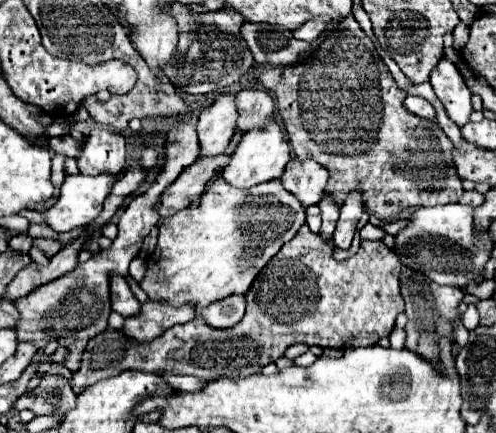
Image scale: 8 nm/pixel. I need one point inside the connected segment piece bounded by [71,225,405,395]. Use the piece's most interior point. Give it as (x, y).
(303, 295)

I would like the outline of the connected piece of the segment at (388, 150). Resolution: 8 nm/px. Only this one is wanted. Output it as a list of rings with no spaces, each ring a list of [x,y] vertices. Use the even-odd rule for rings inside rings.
[[[353,15],[339,21],[339,27],[329,31],[331,41],[321,41],[315,51],[291,67],[271,67],[253,69],[251,85],[271,91],[277,101],[279,115],[283,119],[287,141],[293,153],[303,159],[315,159],[329,171],[329,183],[323,195],[331,195],[335,205],[341,207],[353,189],[363,191],[363,205],[369,213],[383,221],[395,221],[397,215],[409,207],[433,207],[445,203],[457,203],[463,195],[459,177],[455,177],[455,167],[451,161],[451,141],[433,121],[421,119],[409,113],[403,105],[407,91],[403,91],[391,77],[387,65],[379,57],[373,41],[359,27]],[[435,151],[439,153],[439,163],[435,169],[415,169],[415,161],[409,163],[409,153]]]

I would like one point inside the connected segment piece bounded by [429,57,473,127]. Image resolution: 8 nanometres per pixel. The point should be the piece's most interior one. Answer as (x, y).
(449, 86)

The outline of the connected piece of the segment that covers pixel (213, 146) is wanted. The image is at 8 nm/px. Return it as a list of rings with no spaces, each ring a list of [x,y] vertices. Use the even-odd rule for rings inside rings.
[[[227,93],[217,95],[215,103],[201,111],[197,123],[199,149],[201,149],[199,157],[217,157],[227,149],[233,137],[235,117],[237,117],[235,95]]]

